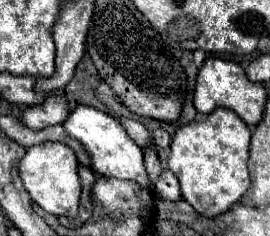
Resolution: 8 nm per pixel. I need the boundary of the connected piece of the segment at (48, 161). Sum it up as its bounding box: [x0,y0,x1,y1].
[16,142,80,220]

